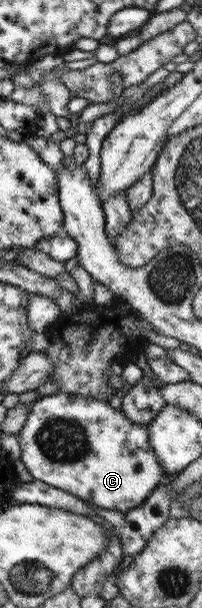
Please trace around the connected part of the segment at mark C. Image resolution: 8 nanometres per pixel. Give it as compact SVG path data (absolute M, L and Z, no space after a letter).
M56 391L39 397L30 404L25 423L17 435L20 459L33 480L67 492L82 501L91 500L103 509L128 512L158 486L163 476L148 442L147 425L134 424L121 409L113 408L108 401L91 396Z

